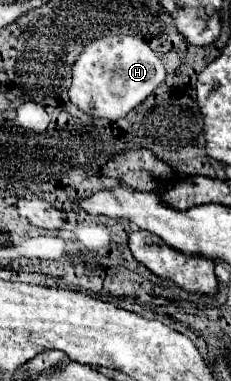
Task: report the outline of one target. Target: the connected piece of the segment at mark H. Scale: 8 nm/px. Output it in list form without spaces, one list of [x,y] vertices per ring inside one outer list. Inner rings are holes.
[[[108,35],[86,45],[74,61],[68,97],[88,115],[118,121],[142,103],[160,83],[164,83],[164,79],[164,65],[142,39],[132,35]]]

